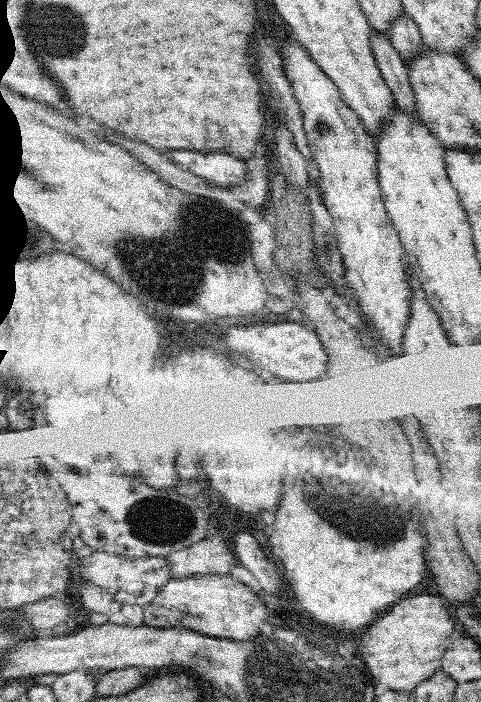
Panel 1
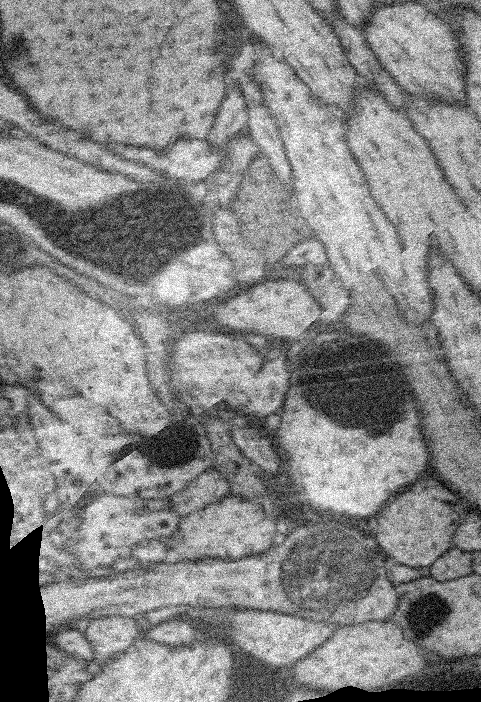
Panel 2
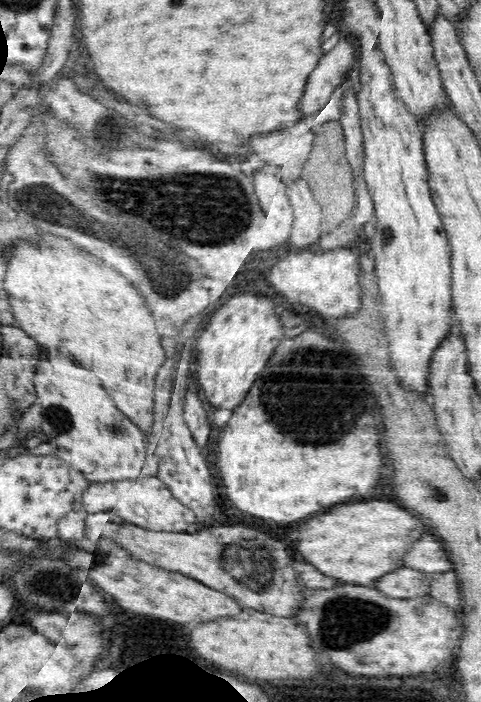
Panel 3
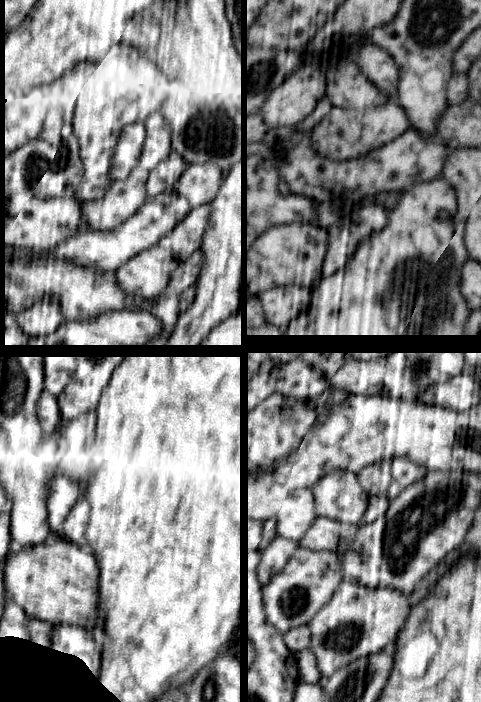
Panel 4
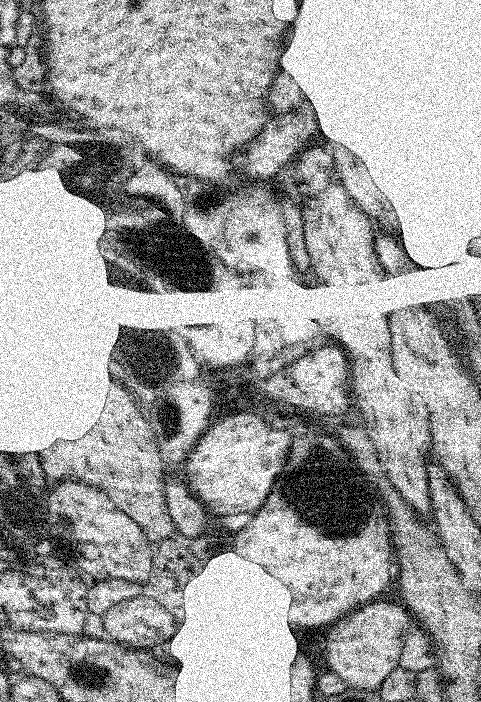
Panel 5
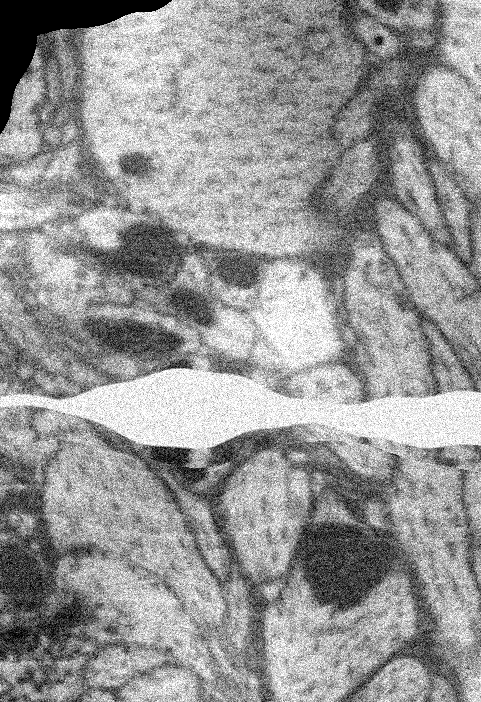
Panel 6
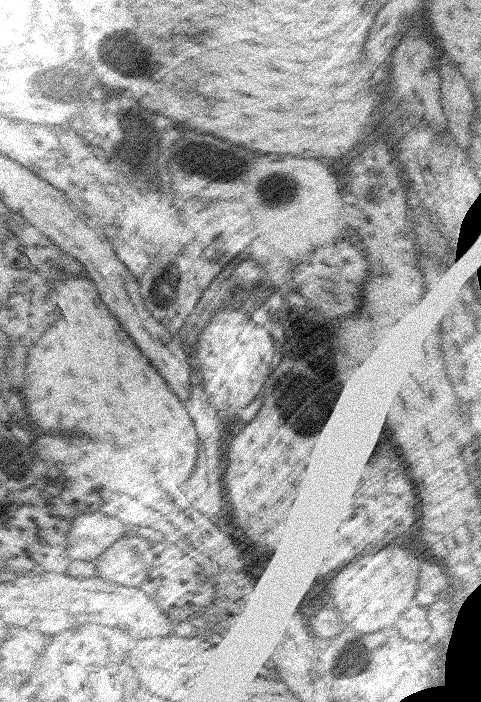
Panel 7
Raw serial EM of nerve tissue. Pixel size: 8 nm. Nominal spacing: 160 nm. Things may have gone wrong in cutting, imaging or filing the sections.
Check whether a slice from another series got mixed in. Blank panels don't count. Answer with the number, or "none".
4

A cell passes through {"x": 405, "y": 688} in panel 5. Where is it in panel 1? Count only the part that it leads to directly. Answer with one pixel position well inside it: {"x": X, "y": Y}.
{"x": 439, "y": 690}

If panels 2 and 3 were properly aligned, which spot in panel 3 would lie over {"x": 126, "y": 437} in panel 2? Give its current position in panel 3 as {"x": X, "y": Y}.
{"x": 107, "y": 399}

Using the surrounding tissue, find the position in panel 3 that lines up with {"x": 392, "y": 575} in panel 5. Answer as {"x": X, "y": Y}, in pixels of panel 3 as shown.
{"x": 391, "y": 484}

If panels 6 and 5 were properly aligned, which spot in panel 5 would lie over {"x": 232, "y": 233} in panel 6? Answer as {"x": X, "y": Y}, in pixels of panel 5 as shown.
{"x": 204, "y": 158}

